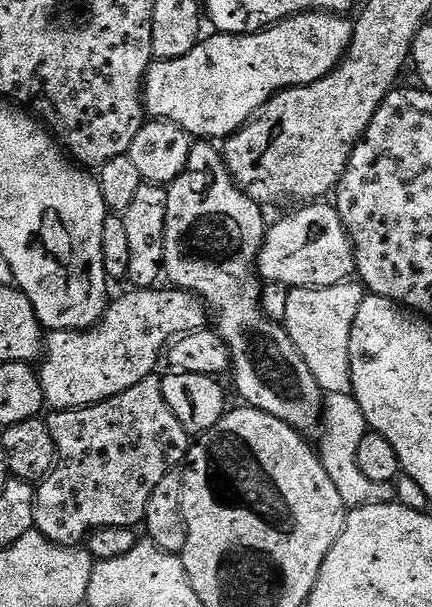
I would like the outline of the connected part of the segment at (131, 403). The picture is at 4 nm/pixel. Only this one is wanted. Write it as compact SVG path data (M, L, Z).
M149 376L99 404L54 410L48 414L46 422L53 435L57 458L50 475L43 478L36 488L34 519L39 533L59 546L74 548L98 529L138 526L147 511L146 540L166 553L182 554L187 538L187 524L183 518L183 475L179 471L168 472L186 460L191 435L181 427L165 403L162 380L158 376Z

